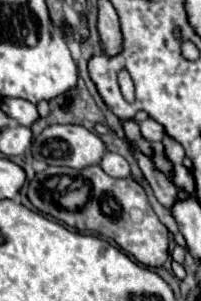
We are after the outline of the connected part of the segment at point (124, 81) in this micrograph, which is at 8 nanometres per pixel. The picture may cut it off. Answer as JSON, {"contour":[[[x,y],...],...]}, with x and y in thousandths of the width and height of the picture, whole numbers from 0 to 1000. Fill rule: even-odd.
{"contour":[[[622,229],[587,243],[587,276],[622,332],[662,342],[672,332],[672,292],[642,243]]]}

